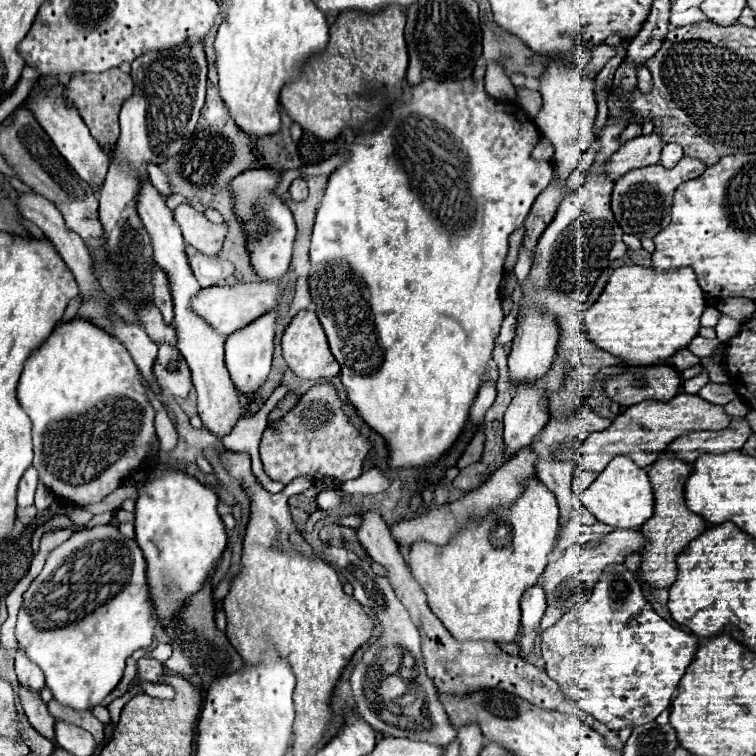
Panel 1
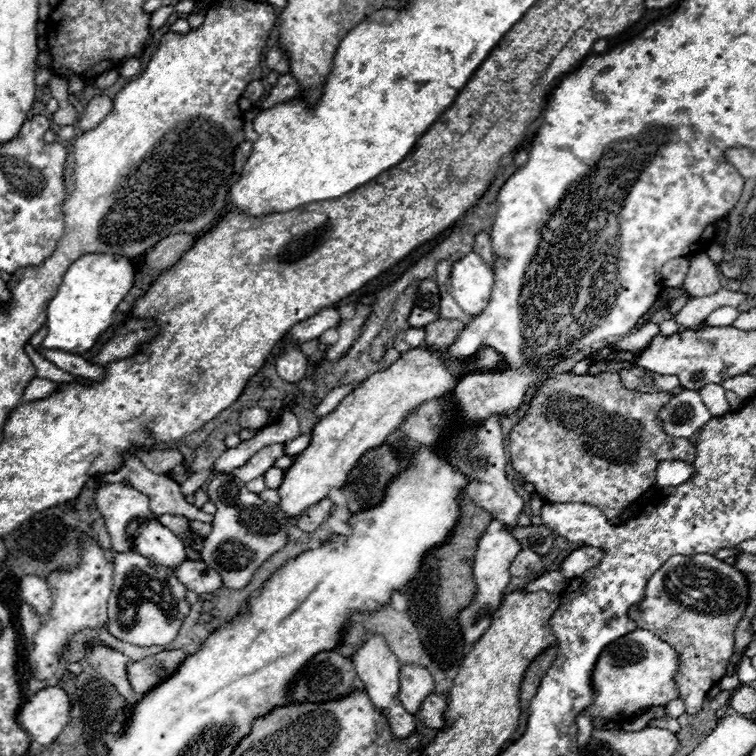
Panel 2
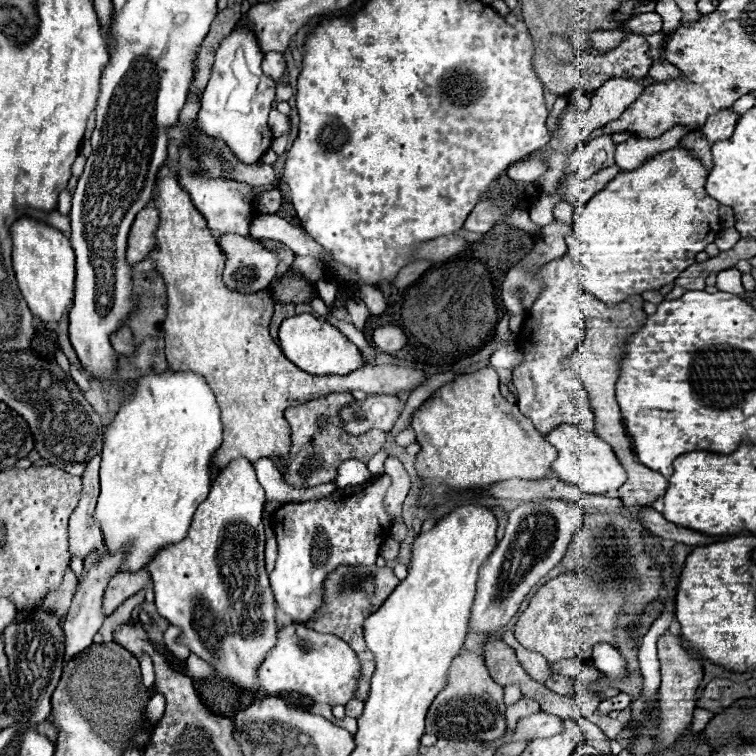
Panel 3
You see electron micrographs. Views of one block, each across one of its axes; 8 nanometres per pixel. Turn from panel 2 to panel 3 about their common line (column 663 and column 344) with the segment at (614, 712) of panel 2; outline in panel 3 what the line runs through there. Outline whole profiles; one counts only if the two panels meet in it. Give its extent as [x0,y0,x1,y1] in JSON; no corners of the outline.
[258,624,362,706]

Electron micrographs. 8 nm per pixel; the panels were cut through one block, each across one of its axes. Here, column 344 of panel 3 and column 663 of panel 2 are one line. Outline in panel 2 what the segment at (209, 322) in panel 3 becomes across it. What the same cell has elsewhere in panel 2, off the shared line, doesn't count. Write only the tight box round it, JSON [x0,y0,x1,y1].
[618,368,680,392]

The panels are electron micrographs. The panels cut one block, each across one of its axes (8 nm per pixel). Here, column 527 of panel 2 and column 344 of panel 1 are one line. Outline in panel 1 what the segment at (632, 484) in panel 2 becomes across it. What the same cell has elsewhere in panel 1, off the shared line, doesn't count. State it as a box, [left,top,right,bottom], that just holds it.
[260,384,370,484]

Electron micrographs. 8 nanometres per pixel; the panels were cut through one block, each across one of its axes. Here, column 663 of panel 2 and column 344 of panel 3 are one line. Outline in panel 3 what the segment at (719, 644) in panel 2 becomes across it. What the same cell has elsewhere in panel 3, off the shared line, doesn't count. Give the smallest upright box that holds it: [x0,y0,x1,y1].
[304,566,400,700]

